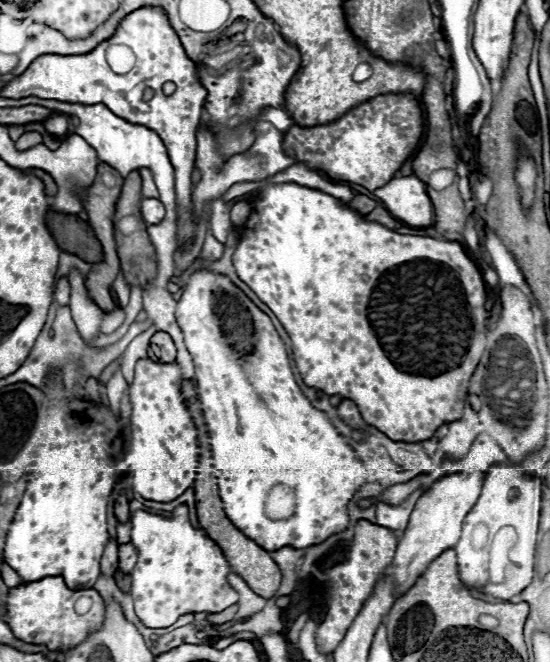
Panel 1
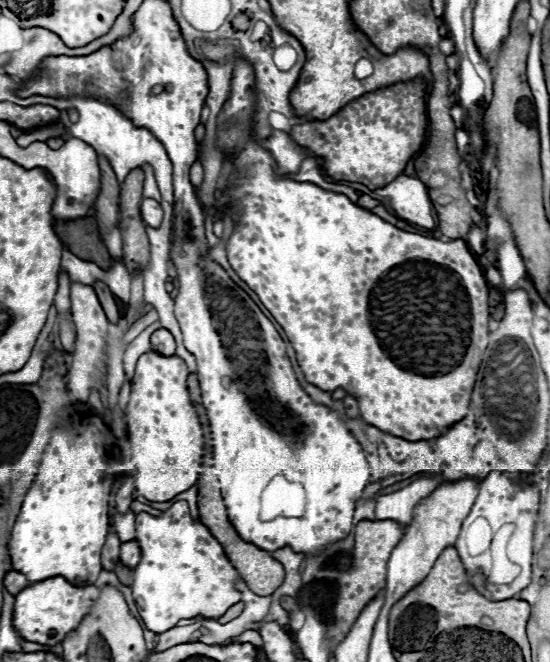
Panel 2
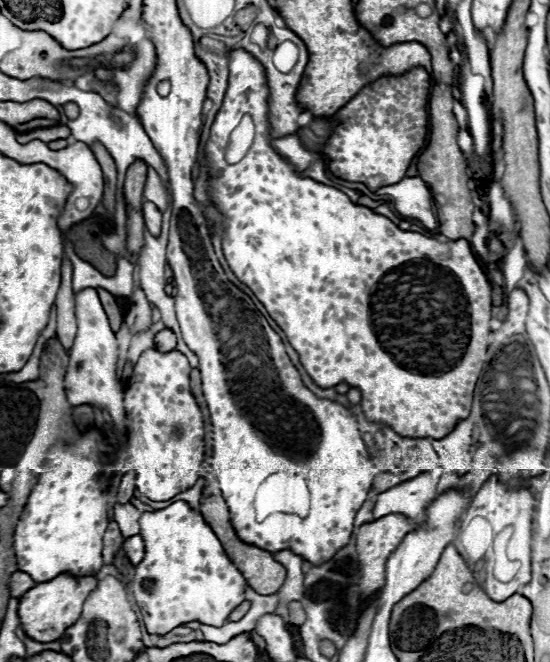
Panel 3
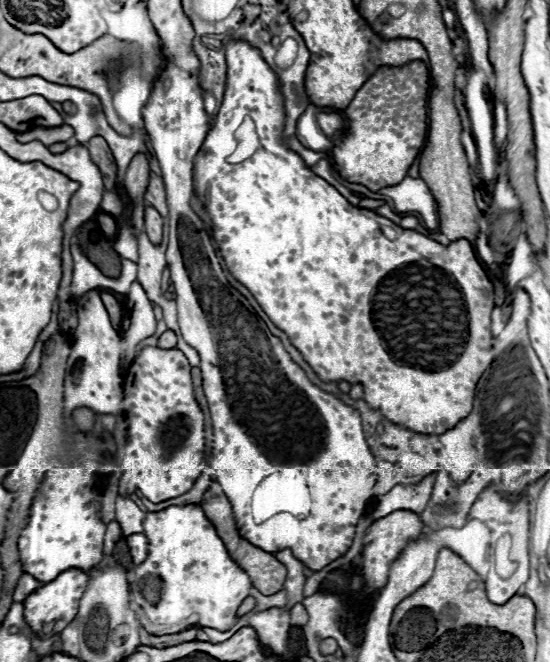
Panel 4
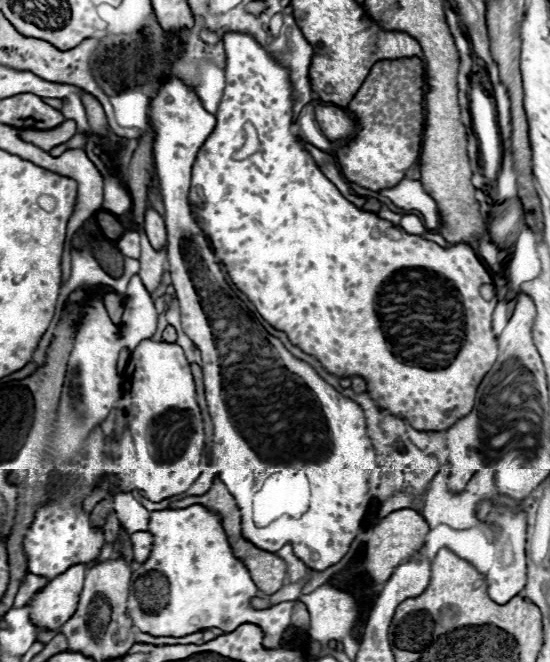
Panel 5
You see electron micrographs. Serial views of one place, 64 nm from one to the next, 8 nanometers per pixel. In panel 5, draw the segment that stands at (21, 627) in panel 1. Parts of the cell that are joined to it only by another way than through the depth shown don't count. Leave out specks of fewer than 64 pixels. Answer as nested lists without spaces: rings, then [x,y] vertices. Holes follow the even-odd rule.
[[[84,564],[70,566],[30,600],[28,606],[32,606],[32,622],[36,622],[36,626],[58,630],[72,618],[78,606],[78,596],[82,592],[84,572]]]

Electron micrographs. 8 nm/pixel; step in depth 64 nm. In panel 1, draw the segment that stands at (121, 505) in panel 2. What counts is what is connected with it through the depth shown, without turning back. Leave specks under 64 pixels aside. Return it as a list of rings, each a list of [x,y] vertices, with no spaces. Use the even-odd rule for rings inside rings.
[[[126,490],[120,492],[118,498],[116,498],[116,502],[114,502],[114,514],[116,514],[116,518],[118,518],[120,522],[126,522],[126,520],[130,518],[128,502],[130,502],[130,500],[128,500],[128,496],[126,496]]]

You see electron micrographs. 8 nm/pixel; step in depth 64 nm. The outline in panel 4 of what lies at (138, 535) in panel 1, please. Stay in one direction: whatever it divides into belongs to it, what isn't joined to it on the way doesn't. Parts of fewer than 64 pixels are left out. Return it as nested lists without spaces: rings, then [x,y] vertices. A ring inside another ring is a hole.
[[[186,504],[148,512],[144,534],[150,542],[148,558],[136,568],[136,580],[132,582],[132,602],[142,610],[142,628],[154,636],[178,634],[194,626],[230,630],[240,620],[236,610],[248,598],[252,582],[230,558],[204,510],[198,504]],[[150,578],[160,578],[160,584],[150,584]],[[156,586],[158,592],[154,594]]]

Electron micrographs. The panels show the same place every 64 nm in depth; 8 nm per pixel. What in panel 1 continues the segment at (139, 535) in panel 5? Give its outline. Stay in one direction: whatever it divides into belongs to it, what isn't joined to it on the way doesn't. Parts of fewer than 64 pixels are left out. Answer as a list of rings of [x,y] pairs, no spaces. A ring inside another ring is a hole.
[[[128,542],[128,544],[120,544],[118,550],[120,550],[120,552],[118,552],[118,554],[120,554],[120,570],[128,574],[128,572],[136,566],[138,552],[136,552],[136,548],[134,548],[132,542]]]

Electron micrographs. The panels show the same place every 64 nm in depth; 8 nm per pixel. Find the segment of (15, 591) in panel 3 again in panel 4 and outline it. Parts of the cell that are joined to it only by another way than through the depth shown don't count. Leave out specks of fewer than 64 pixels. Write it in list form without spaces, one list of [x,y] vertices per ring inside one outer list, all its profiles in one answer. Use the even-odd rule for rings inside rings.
[[[24,574],[22,578],[20,578],[20,582],[18,582],[18,586],[16,586],[16,592],[14,592],[14,602],[24,602],[26,598],[28,598],[28,594],[32,592],[32,590],[36,590],[36,588],[40,588],[44,582],[40,582],[40,580],[36,580],[34,576],[30,576],[30,574]]]

